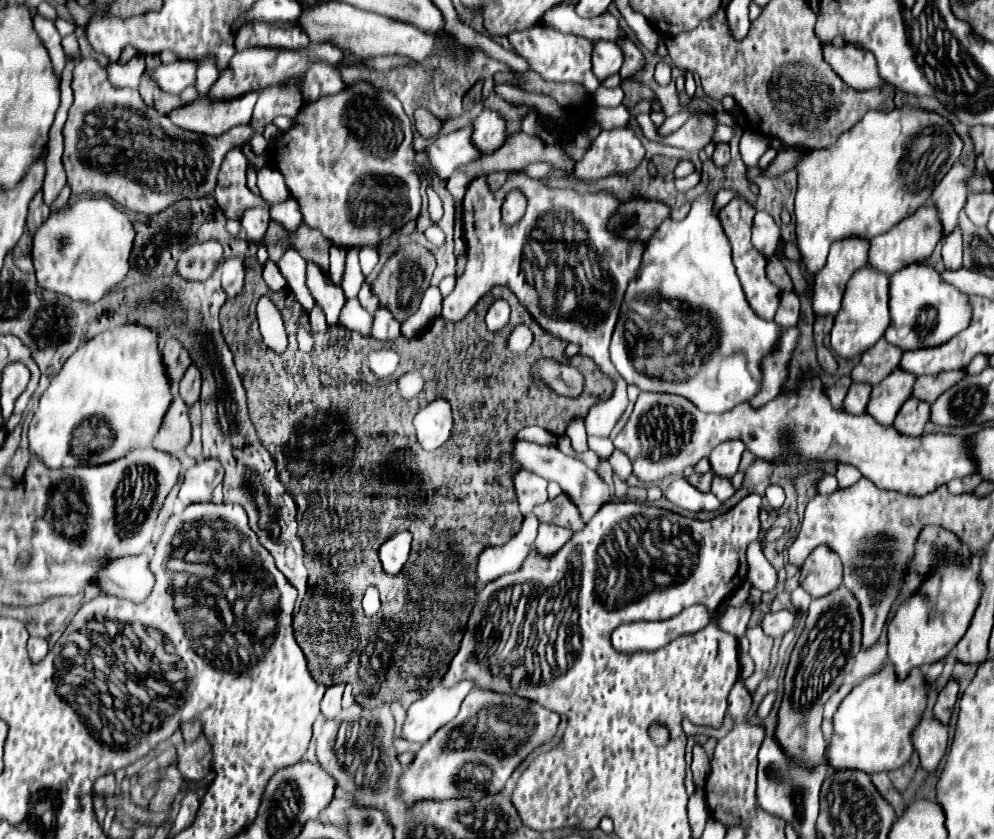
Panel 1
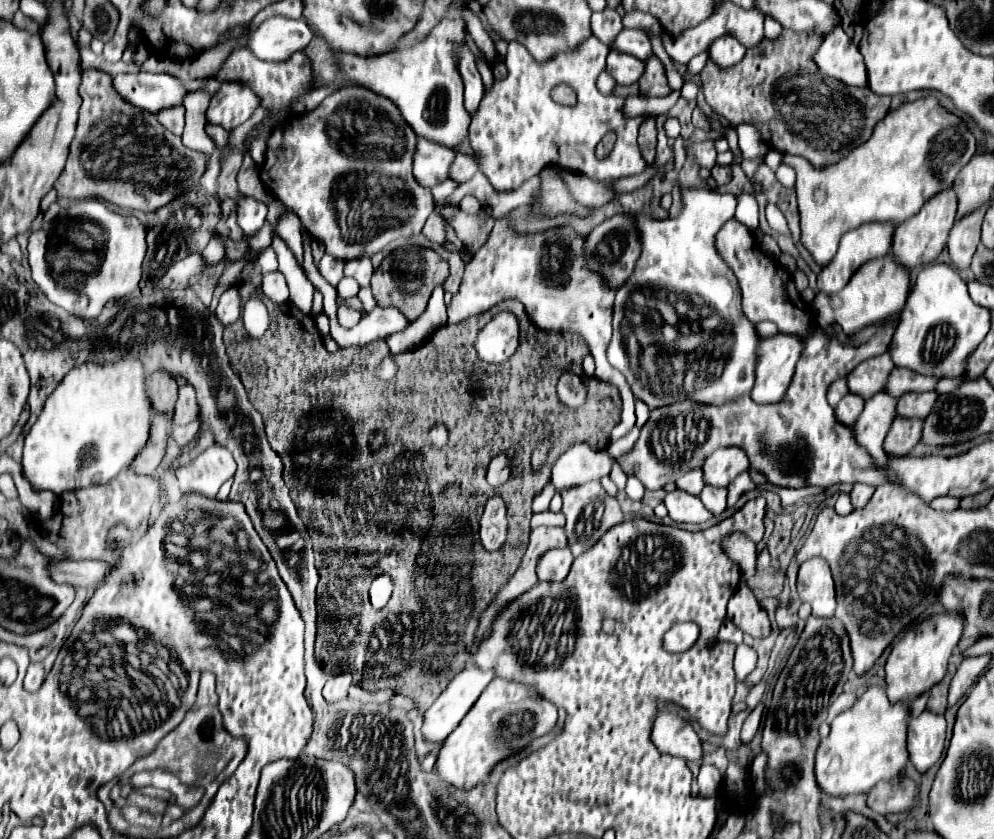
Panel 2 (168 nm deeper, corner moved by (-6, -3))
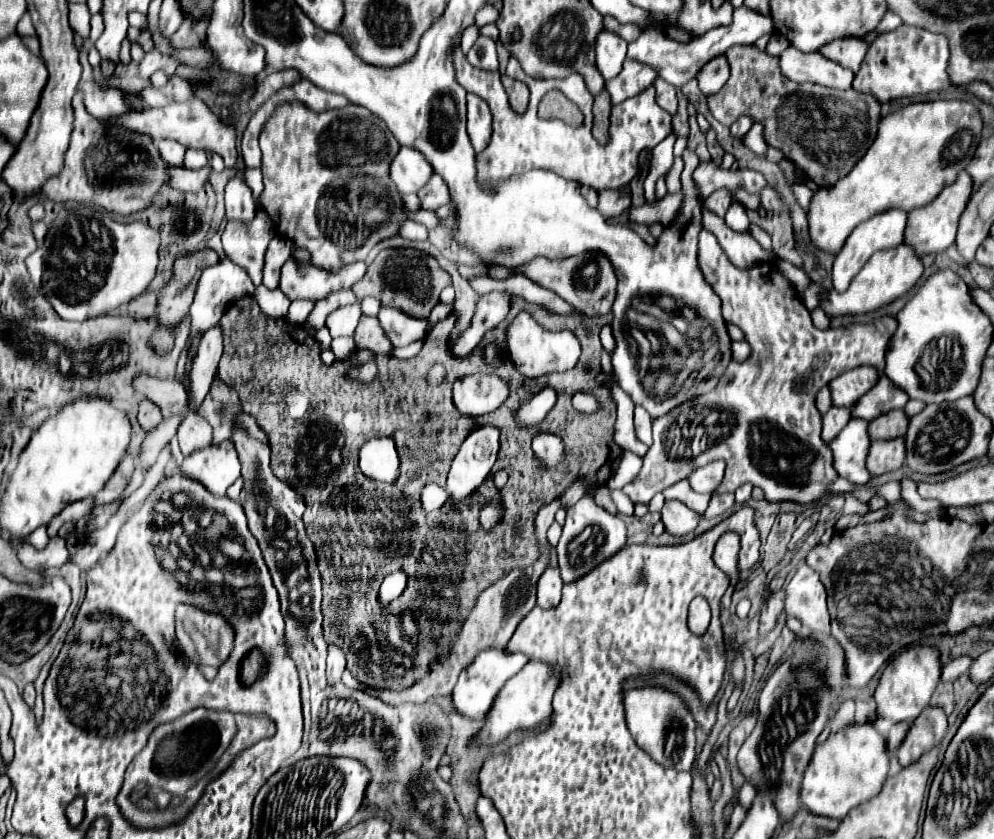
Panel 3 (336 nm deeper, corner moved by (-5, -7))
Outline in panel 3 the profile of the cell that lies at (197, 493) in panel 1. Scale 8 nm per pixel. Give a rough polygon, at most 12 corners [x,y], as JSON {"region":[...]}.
{"region":[[231,440],[191,454],[181,470],[215,496],[241,476]]}

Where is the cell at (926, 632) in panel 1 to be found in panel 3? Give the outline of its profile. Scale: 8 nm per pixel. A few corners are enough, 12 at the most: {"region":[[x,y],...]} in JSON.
{"region":[[909,646],[883,670],[877,716],[913,722],[941,676],[933,646]]}

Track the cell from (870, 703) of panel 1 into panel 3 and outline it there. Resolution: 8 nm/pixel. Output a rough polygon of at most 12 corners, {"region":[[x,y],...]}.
{"region":[[851,724],[819,744],[801,804],[843,820],[881,792],[885,740]]}

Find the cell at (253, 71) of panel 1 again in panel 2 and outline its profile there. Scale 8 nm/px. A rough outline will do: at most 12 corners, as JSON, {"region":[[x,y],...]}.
{"region":[[224,80],[206,120],[232,132],[260,108],[244,82]]}

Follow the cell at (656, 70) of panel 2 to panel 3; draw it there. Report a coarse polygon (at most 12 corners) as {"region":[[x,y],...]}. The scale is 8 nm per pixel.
{"region":[[665,80],[655,82],[657,104],[675,114],[677,96],[671,84]]}

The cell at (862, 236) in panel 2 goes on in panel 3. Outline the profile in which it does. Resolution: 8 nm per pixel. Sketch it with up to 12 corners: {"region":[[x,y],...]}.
{"region":[[881,212],[851,232],[833,264],[845,292],[873,252],[901,244],[907,212]]}

